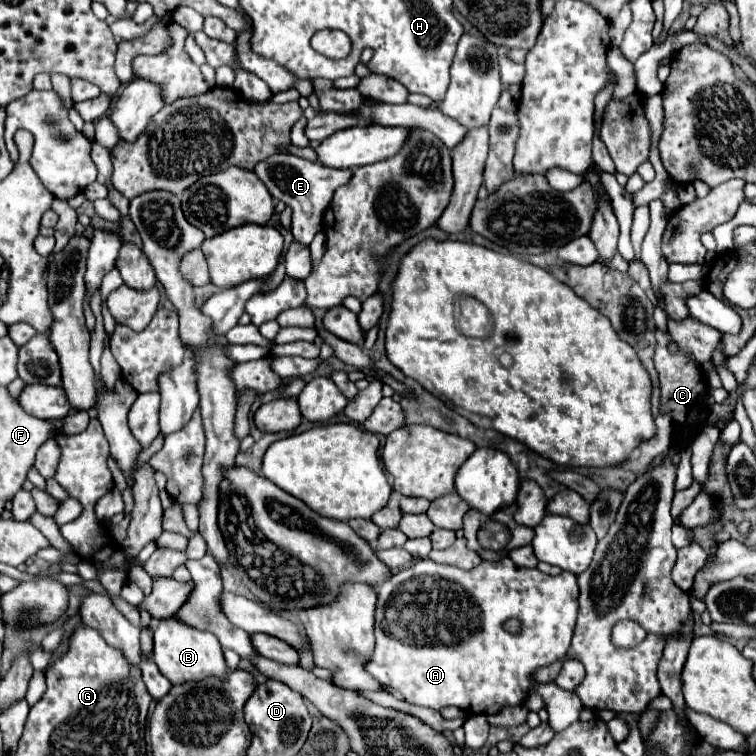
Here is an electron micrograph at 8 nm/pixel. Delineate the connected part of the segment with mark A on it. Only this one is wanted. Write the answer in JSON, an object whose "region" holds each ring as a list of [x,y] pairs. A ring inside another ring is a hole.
{"region":[[[508,557],[502,561],[482,561],[470,571],[454,565],[442,565],[432,559],[420,559],[412,567],[402,569],[380,585],[374,617],[376,647],[372,657],[364,663],[364,669],[380,683],[400,691],[408,703],[436,711],[454,705],[470,715],[498,713],[502,705],[522,703],[530,691],[538,689],[546,701],[550,727],[554,731],[564,731],[574,721],[578,721],[582,703],[574,699],[572,691],[558,691],[554,683],[534,687],[530,673],[564,657],[570,647],[576,615],[578,585],[576,575],[570,575],[568,571],[552,577],[538,569],[518,567]],[[510,617],[522,619],[520,635],[512,635],[502,629],[502,623]]]}

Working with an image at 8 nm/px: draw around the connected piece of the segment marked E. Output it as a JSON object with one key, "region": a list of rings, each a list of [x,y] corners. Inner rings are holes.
{"region":[[[276,153],[262,159],[256,163],[254,173],[268,187],[276,201],[284,201],[288,207],[292,207],[292,235],[294,241],[304,247],[308,247],[312,239],[322,231],[322,215],[332,199],[332,193],[346,179],[350,179],[350,171],[330,171],[314,161],[290,153]]]}

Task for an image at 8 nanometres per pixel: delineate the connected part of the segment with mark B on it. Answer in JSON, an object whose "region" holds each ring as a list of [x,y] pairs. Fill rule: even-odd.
{"region":[[[172,617],[160,621],[158,629],[154,631],[154,663],[172,685],[204,681],[208,677],[228,677],[228,667],[218,639],[214,639],[214,635],[206,631],[194,631],[192,627],[186,627]]]}

